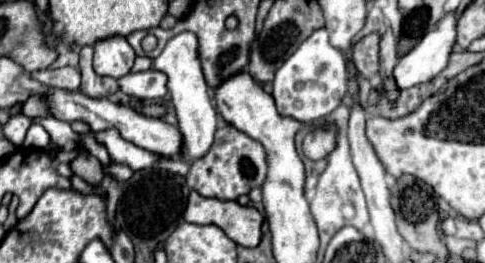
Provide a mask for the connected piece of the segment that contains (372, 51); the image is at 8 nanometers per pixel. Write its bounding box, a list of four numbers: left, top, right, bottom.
[352,33,380,79]

